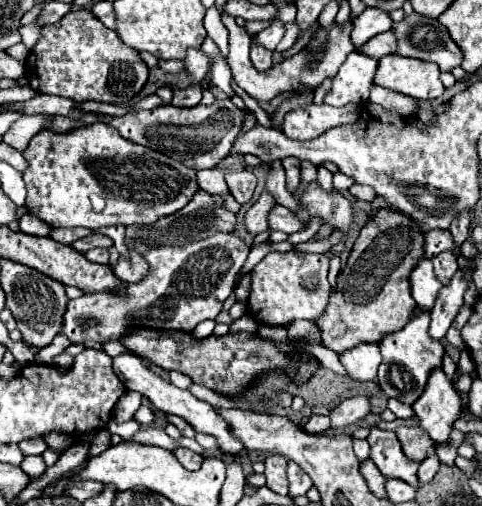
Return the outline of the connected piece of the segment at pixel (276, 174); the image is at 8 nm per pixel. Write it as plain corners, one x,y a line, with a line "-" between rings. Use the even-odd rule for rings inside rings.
273,161
269,173
267,173
267,191
273,193
273,197
277,199
277,203
281,203
283,207
291,209
291,211
299,211
301,203
285,189
285,171
281,161

